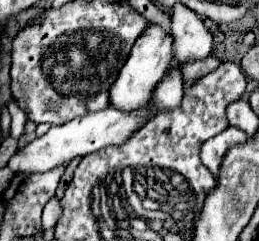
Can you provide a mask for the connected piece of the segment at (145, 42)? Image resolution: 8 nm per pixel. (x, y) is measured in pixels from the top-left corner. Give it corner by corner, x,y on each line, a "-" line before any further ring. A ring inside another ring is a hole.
149,25
149,29
145,29
145,33
135,41
125,65
119,69
119,75
109,89
109,103
123,113
133,113
133,111
145,107
151,101
157,83
163,79
171,57
173,57
171,35
167,35
161,27

